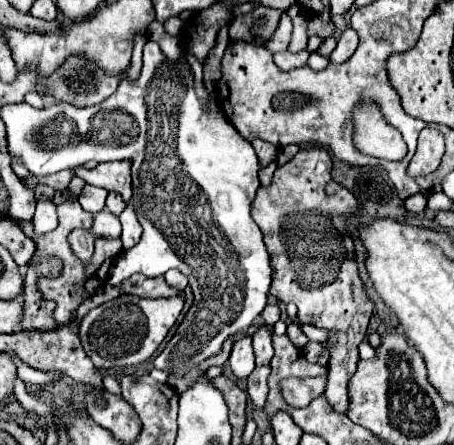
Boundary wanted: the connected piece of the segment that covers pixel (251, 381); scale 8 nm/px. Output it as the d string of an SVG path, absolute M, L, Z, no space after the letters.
M257 366L253 370L253 374L247 378L247 396L255 406L255 412L261 412L265 406L265 398L267 398L267 378L271 374L271 368L265 366Z

